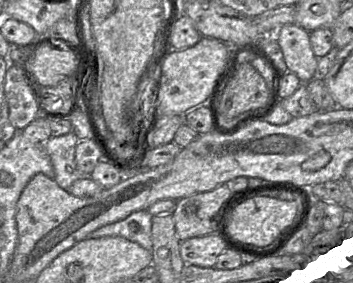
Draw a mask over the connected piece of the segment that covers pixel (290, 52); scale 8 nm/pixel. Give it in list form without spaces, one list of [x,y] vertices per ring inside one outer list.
[[[296,24],[283,25],[275,32],[287,72],[296,74],[301,83],[311,81],[318,66],[318,58],[312,50],[309,34],[310,32]]]

